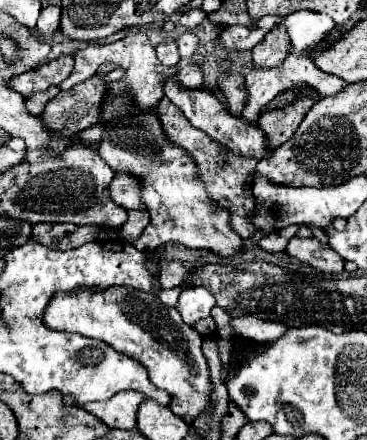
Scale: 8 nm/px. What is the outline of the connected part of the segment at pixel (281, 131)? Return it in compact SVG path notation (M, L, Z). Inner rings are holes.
M299 98L283 110L271 110L271 112L261 114L259 128L267 136L267 142L269 142L267 148L275 150L277 146L285 144L295 134L295 130L299 128L303 116L307 114L307 110L313 104L315 104L315 100L311 100L311 98Z

